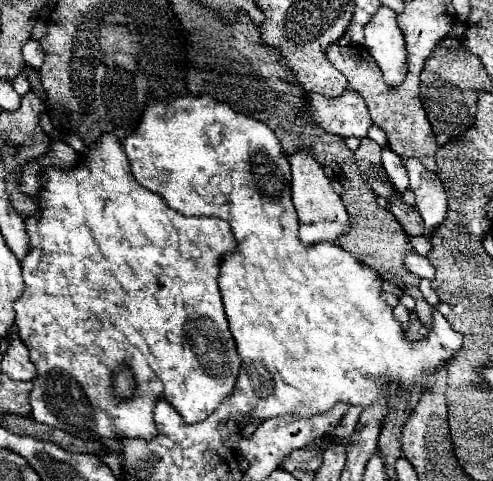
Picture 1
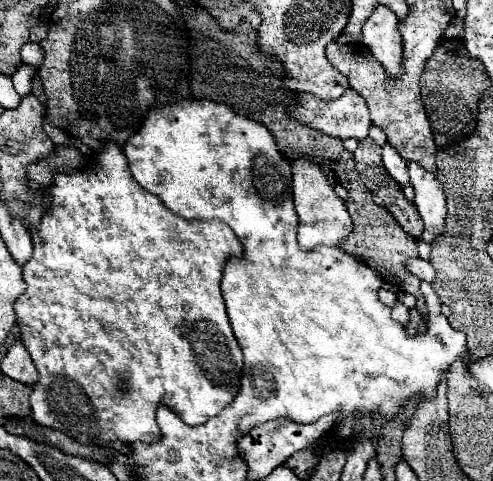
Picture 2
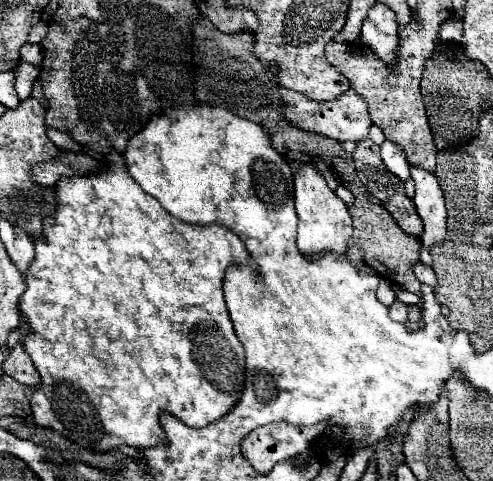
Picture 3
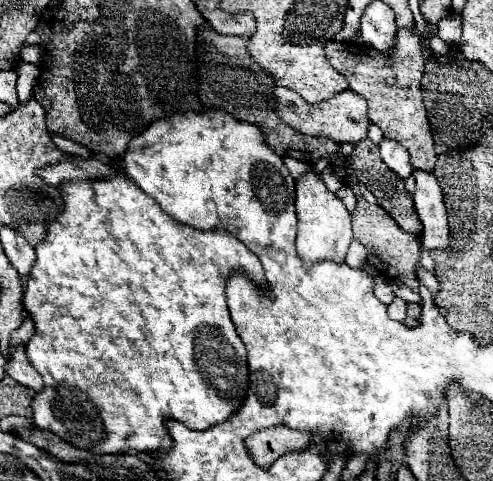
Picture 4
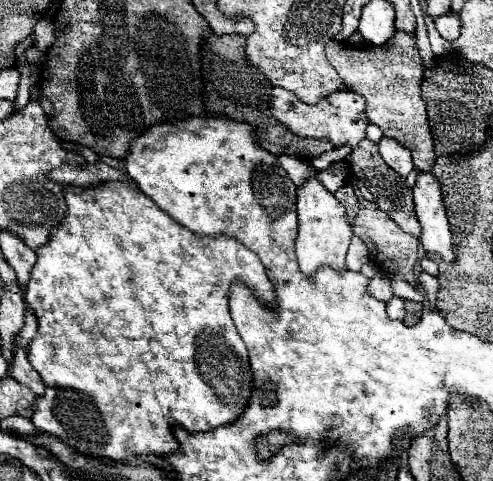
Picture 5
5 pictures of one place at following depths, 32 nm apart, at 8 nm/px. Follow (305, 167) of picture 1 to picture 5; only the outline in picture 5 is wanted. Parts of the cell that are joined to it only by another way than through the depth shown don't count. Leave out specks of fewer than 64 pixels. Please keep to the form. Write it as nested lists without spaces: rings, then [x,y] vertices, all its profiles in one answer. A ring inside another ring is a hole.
[[[316,176],[308,178],[298,188],[296,198],[296,210],[298,210],[298,238],[296,238],[296,256],[300,262],[300,268],[304,274],[312,276],[316,268],[328,264],[334,268],[346,266],[346,252],[352,238],[352,226],[346,216],[346,208],[334,198],[332,192],[328,192]]]

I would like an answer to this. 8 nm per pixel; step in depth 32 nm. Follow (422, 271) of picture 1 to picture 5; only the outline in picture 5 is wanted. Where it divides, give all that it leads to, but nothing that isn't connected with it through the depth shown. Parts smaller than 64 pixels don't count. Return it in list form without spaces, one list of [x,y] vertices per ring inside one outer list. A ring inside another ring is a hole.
[[[422,272],[422,274],[420,274],[420,278],[418,278],[418,282],[420,282],[420,286],[422,286],[422,288],[426,288],[428,298],[430,298],[430,304],[434,306],[434,304],[436,304],[436,294],[438,294],[438,280],[436,280],[434,276],[430,276],[430,274]]]

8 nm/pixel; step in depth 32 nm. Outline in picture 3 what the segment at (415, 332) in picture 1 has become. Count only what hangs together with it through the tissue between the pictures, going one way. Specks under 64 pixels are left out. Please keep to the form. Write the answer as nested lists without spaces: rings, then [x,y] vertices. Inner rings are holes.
[[[410,306],[408,310],[408,322],[406,322],[406,328],[408,330],[416,330],[416,328],[422,328],[424,322],[422,322],[422,312],[418,306]]]

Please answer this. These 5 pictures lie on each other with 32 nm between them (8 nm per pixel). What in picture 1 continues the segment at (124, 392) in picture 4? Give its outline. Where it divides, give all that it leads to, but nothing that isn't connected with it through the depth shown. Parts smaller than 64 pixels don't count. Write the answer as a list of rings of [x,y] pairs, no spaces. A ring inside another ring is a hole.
[[[104,134],[100,140],[96,140],[96,146],[88,146],[84,154],[80,154],[78,164],[72,170],[60,170],[60,168],[46,168],[42,172],[42,190],[38,194],[38,204],[40,204],[40,216],[26,218],[26,234],[30,238],[30,252],[28,256],[20,262],[22,264],[22,278],[24,278],[24,292],[20,298],[14,302],[16,310],[16,328],[18,336],[26,344],[30,352],[30,362],[36,366],[36,382],[34,390],[30,394],[30,404],[32,404],[32,416],[46,424],[60,428],[64,432],[76,434],[84,440],[88,438],[144,438],[150,440],[156,436],[156,426],[154,426],[154,404],[158,398],[166,398],[182,416],[188,424],[202,422],[208,418],[216,406],[234,390],[236,384],[236,372],[240,370],[240,356],[236,352],[232,334],[228,330],[220,290],[218,290],[218,272],[220,272],[220,256],[224,252],[230,252],[236,248],[236,242],[232,238],[230,226],[220,220],[220,218],[204,218],[204,216],[184,216],[176,210],[172,210],[160,194],[154,194],[140,186],[132,172],[128,158],[124,154],[124,148],[116,136]],[[122,366],[128,366],[134,372],[134,382],[136,382],[136,396],[132,400],[118,400],[112,392],[112,374],[114,370],[120,370]]]

